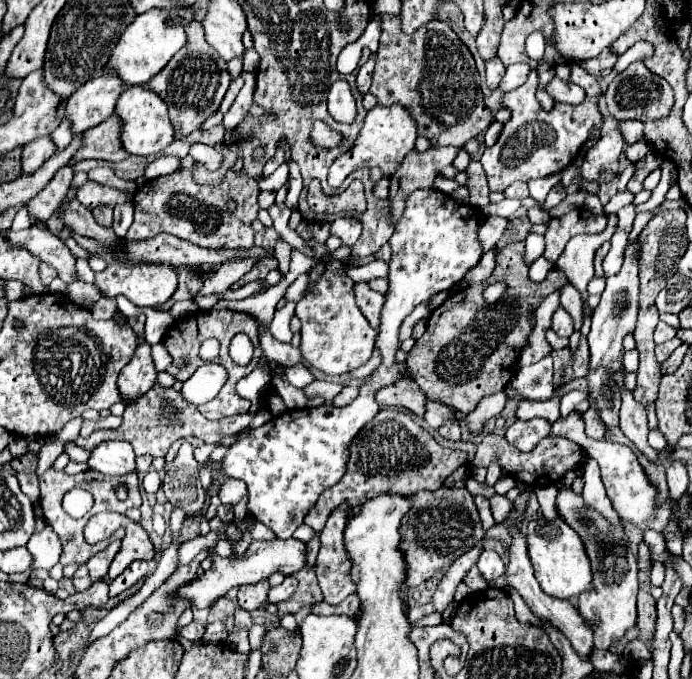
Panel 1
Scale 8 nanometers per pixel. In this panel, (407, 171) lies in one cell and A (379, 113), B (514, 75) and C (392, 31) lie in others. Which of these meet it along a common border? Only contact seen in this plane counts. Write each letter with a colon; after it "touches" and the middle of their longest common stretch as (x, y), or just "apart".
A: touches (400, 164)
B: apart
C: touches (446, 146)

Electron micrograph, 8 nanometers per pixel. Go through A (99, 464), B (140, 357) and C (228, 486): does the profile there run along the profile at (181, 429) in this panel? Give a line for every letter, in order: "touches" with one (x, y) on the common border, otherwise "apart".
A: touches (118, 440)
B: touches (141, 396)
C: apart

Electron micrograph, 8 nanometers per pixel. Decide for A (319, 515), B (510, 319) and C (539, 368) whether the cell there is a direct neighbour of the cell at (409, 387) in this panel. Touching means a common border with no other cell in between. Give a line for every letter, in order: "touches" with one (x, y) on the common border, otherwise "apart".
A: touches (388, 407)
B: touches (418, 386)
C: apart

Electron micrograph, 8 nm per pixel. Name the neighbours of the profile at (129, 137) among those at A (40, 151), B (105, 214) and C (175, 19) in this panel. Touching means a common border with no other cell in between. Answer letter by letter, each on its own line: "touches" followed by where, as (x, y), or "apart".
A: apart
B: apart
C: touches (134, 85)

